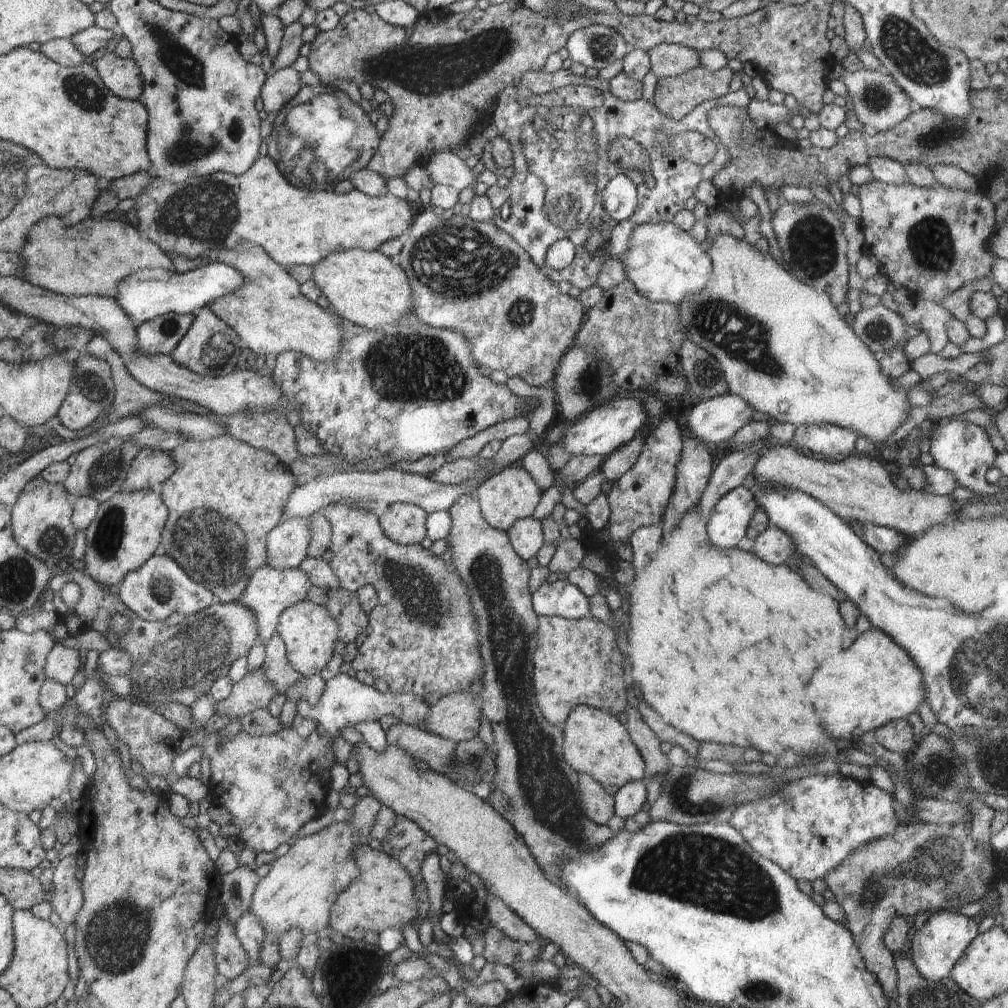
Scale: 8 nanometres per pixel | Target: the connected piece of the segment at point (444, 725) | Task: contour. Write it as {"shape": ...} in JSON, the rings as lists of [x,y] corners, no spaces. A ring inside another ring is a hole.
{"shape":[[[460,691],[440,697],[425,723],[435,735],[461,743],[478,735],[480,716],[472,693]]]}

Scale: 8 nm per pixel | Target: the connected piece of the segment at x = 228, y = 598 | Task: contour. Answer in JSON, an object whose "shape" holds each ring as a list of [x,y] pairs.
{"shape":[[[228,434],[203,441],[186,441],[170,454],[175,458],[176,472],[157,488],[169,512],[160,549],[194,582],[212,591],[217,602],[238,602],[254,571],[269,564],[267,536],[284,519],[285,502],[298,486],[296,476],[274,453],[254,448]]]}

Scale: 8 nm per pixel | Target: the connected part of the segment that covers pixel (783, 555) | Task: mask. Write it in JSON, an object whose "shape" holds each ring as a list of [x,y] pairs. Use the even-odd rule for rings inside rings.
{"shape":[[[770,525],[752,546],[752,553],[771,565],[784,565],[784,562],[797,554],[794,541],[785,530],[776,525]]]}

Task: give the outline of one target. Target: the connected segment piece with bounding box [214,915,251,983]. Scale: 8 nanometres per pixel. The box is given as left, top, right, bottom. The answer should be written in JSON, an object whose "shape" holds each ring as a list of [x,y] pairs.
{"shape":[[[224,915],[219,919],[219,930],[214,945],[218,974],[236,983],[240,974],[250,968],[251,962],[236,936],[233,924]]]}

